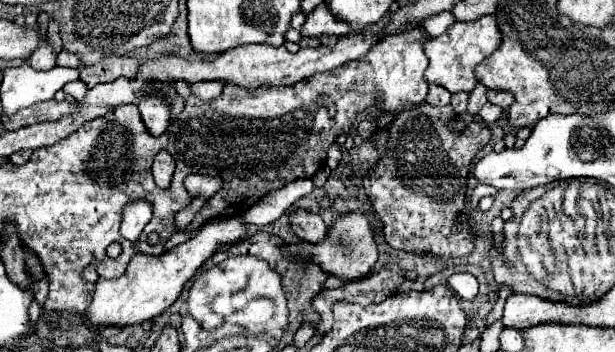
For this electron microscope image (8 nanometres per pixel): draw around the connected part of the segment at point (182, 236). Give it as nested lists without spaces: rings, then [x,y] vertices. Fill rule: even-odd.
[[[194,229],[194,231],[176,231],[166,243],[164,243],[164,251],[170,251],[172,247],[180,245],[180,243],[186,243],[188,239],[192,239],[200,229]]]

